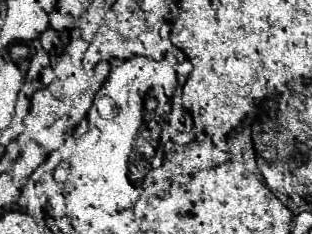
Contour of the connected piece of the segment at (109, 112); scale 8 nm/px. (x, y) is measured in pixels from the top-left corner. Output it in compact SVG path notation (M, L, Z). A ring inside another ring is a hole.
M167 52L163 58L131 56L111 62L111 76L93 101L87 122L99 130L99 140L91 150L77 150L71 158L69 180L77 192L93 194L93 204L107 208L133 208L141 188L151 182L151 172L163 164L167 152L167 122L173 106L173 74L177 56ZM97 111L99 115L97 116ZM131 154L131 156L129 156Z

